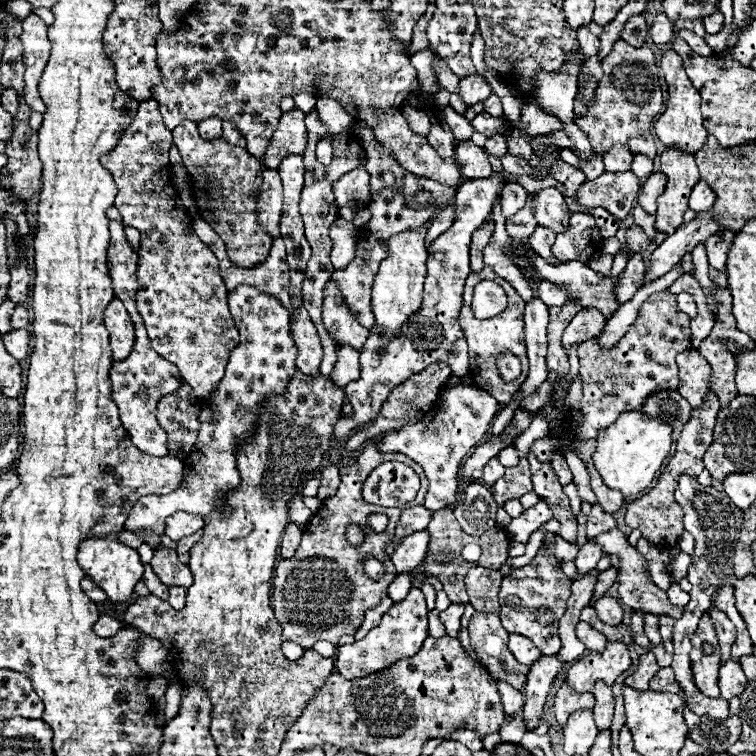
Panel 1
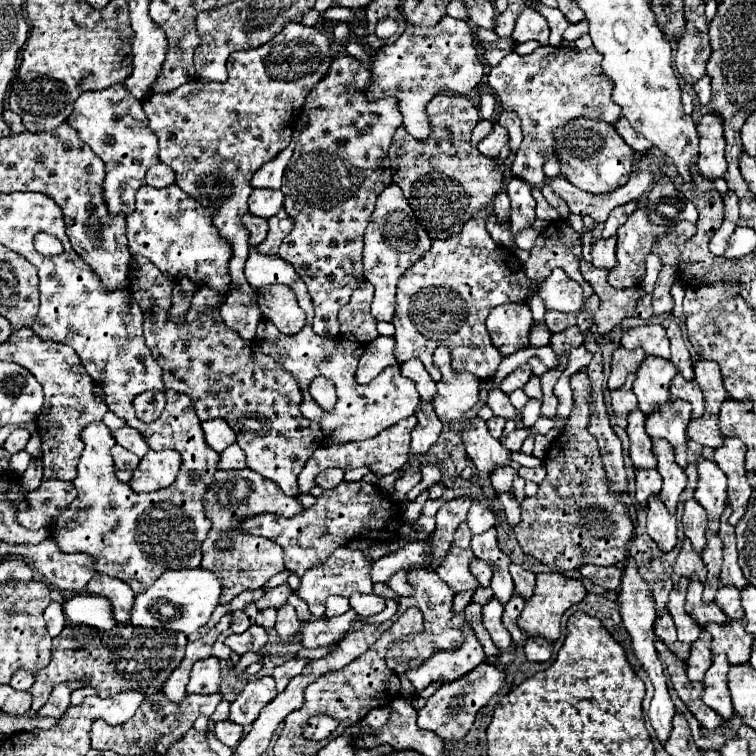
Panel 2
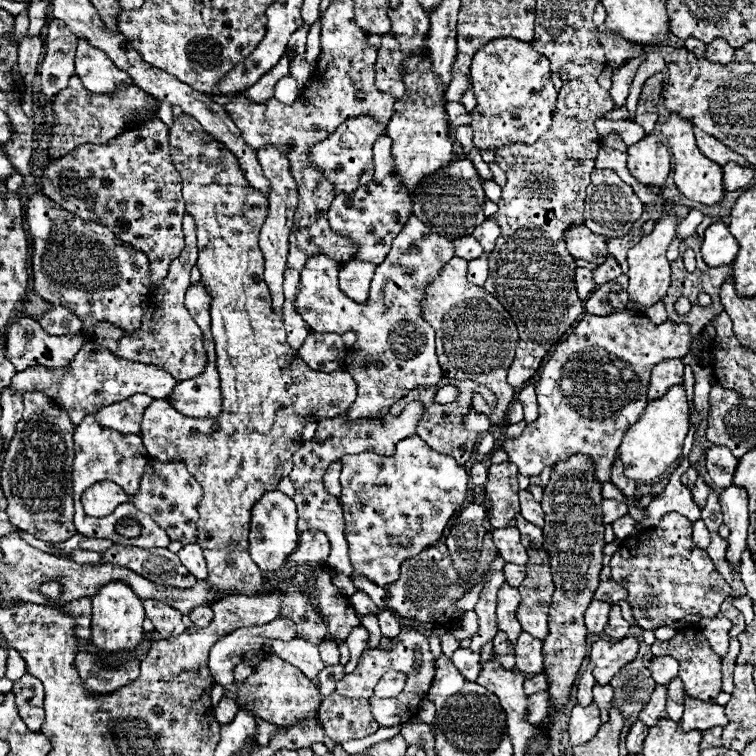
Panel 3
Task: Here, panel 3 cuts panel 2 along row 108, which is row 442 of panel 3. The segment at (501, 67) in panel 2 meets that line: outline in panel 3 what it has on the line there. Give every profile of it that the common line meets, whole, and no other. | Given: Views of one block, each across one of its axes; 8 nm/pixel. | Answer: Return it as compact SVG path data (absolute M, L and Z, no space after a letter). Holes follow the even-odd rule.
M630 310L614 312L608 316L584 314L580 322L572 328L572 332L566 336L566 340L556 346L548 362L542 366L538 380L534 382L540 416L536 418L536 422L526 424L520 438L506 440L502 444L502 448L508 452L510 462L516 464L520 474L524 476L538 476L542 468L556 464L556 460L564 460L576 452L584 452L596 462L598 480L608 482L608 472L616 458L622 436L626 434L628 426L636 424L636 418L644 414L644 406L648 404L646 392L652 368L668 358L682 358L688 354L688 350L688 324L676 324L670 320L666 320L664 324L652 324L650 318L636 318Z

